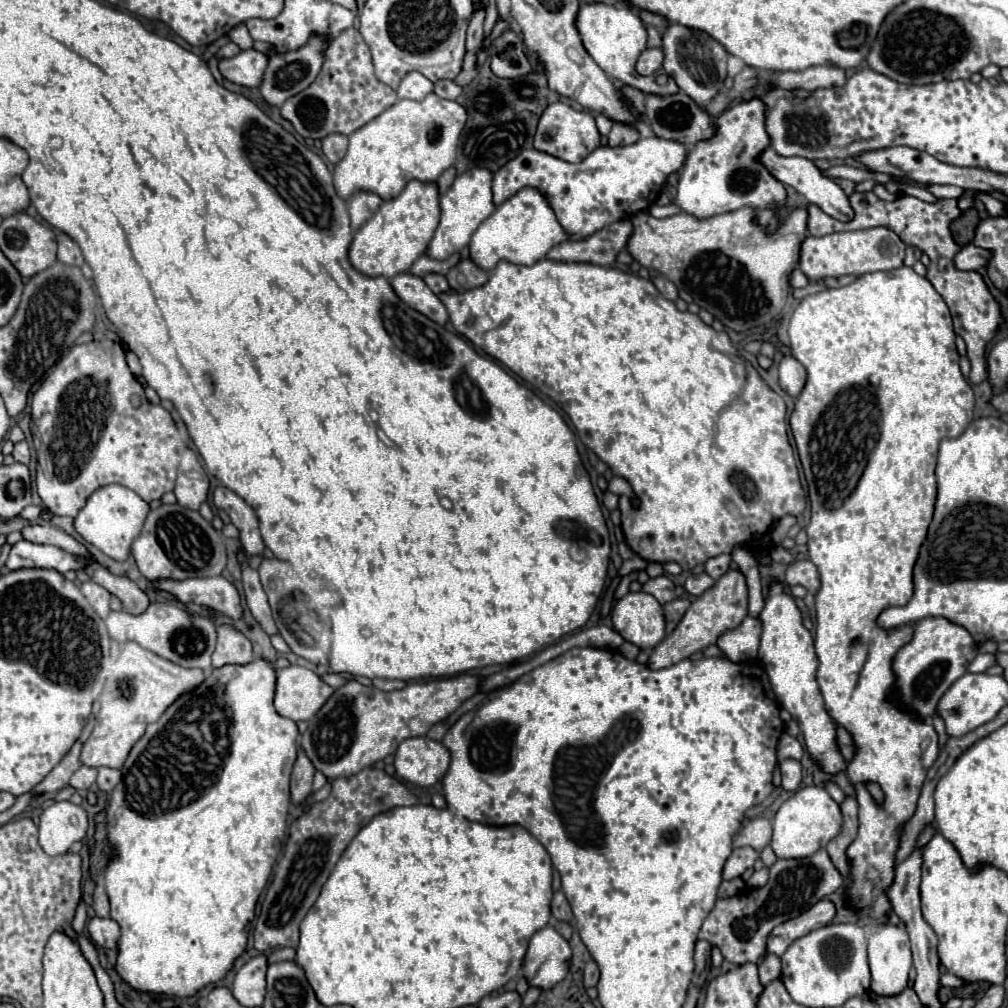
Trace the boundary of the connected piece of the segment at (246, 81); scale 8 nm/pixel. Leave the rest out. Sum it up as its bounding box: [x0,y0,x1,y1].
[220,49,268,87]

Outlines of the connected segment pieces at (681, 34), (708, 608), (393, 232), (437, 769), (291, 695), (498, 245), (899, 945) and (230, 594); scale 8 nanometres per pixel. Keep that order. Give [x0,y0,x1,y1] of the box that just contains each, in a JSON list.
[[662,23,726,105],[648,571,748,669],[348,181,438,279],[394,737,448,787],[274,665,334,721],[468,187,568,271],[867,921,912,995],[150,577,240,619]]

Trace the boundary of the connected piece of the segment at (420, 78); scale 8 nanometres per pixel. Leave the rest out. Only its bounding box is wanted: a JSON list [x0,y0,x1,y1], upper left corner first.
[396,71,434,101]

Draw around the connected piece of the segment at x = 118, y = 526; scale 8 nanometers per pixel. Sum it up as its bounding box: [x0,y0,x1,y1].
[74,485,150,561]

